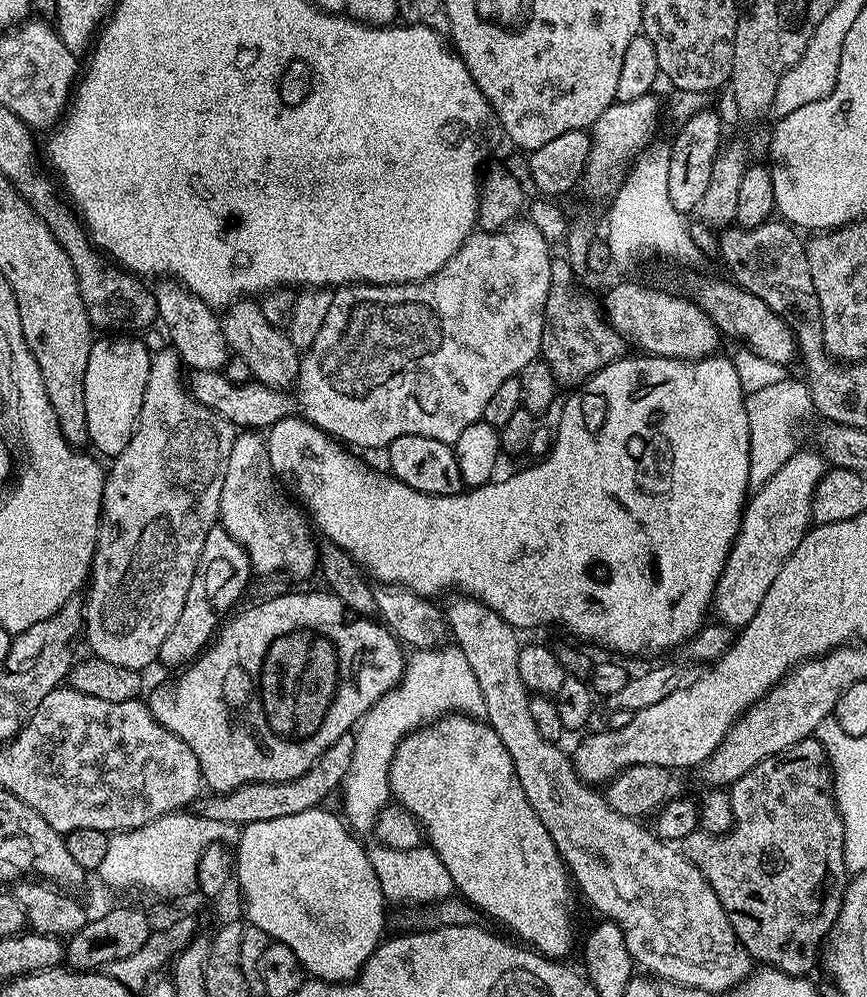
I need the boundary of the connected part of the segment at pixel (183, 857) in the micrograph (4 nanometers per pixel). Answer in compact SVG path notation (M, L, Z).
M191 811L167 812L146 826L138 826L129 832L117 832L109 835L106 846L106 858L102 858L102 866L98 877L108 888L145 888L148 892L157 892L160 896L176 896L179 892L188 892L197 887L196 867L202 852L211 844L227 841L227 836L233 835L231 824L223 824L217 820L208 820L202 814L191 816Z

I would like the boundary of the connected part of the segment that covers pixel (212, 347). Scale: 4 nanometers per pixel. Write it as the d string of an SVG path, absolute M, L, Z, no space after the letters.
M160 282L154 288L156 314L168 331L167 343L180 355L189 369L198 372L220 372L230 357L230 349L220 329L217 313L175 282Z

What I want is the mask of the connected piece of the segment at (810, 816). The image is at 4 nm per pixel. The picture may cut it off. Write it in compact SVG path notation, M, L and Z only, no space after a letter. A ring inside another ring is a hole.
M809 738L758 762L742 778L738 778L730 786L732 798L732 828L723 836L711 836L709 832L697 830L692 832L684 840L679 841L678 847L684 853L684 857L697 868L710 882L714 894L722 902L722 906L728 915L728 921L742 946L757 961L763 962L769 968L779 968L788 976L807 977L812 967L817 967L822 956L822 945L828 939L828 933L832 931L834 922L840 913L840 907L844 901L844 890L848 886L850 873L844 867L844 827L840 811L836 805L836 797L832 795L832 769L828 766L828 755L819 740Z

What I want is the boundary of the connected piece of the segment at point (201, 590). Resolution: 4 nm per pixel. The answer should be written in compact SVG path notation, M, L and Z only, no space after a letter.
M223 526L212 528L210 534L206 534L206 546L202 546L202 554L194 570L194 582L190 582L190 594L186 594L186 606L182 606L182 614L178 614L174 630L170 630L170 634L166 634L166 642L162 642L159 663L179 669L194 660L212 642L225 617L237 607L235 604L247 590L248 579L253 579L253 576L246 550Z

